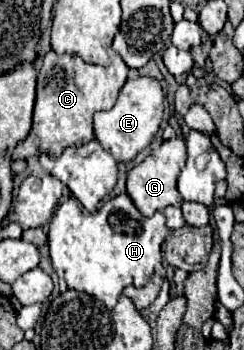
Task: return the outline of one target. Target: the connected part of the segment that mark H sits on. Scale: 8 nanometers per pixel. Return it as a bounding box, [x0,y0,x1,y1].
[49,193,169,309]

